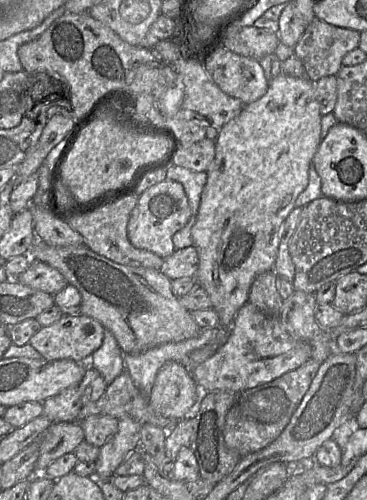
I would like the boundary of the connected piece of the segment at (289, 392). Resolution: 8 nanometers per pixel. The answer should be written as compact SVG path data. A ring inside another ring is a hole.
M309 360L304 365L256 387L239 391L226 413L224 441L241 457L258 451L272 442L288 424L293 412L307 393L321 363Z

